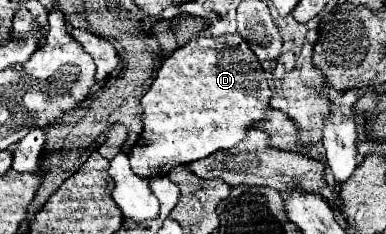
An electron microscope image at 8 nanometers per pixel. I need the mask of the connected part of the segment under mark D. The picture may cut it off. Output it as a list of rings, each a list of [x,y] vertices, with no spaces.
[[[239,33],[189,41],[163,61],[149,91],[141,99],[143,133],[127,153],[131,171],[139,177],[151,179],[167,175],[173,167],[203,159],[219,149],[231,149],[245,137],[245,131],[253,121],[263,119],[263,111],[269,107],[269,97],[271,89],[265,71]]]

